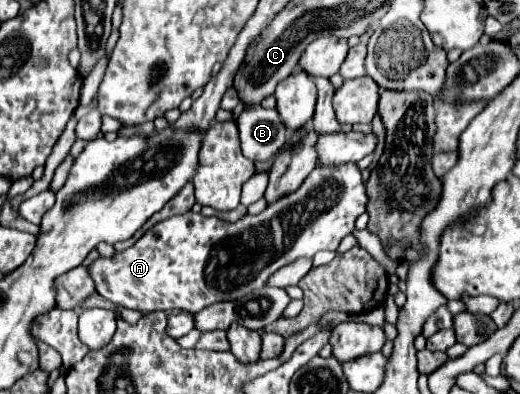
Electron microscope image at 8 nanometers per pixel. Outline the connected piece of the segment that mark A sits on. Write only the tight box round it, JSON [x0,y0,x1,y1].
[89,163,367,313]

